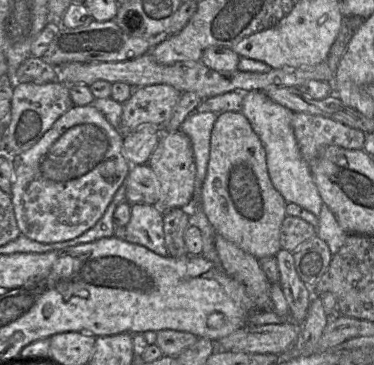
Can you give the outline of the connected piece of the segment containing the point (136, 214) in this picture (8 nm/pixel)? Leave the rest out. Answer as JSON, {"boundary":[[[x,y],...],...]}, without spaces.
{"boundary":[[[132,204],[130,220],[125,226],[115,227],[114,236],[133,244],[142,245],[154,253],[169,256],[163,232],[163,213],[158,206]]]}

